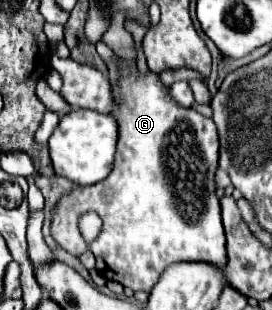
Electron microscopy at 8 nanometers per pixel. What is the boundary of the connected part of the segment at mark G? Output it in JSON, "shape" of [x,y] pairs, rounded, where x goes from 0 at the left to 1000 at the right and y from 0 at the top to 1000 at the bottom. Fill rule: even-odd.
{"shape":[[[434,187],[434,277],[412,277],[419,297],[419,355],[404,361],[434,400],[434,471],[419,503],[412,555],[338,594],[338,600],[272,600],[243,632],[221,632],[191,671],[184,755],[221,800],[265,826],[294,826],[316,806],[338,806],[368,871],[368,826],[382,839],[382,884],[397,903],[426,903],[463,929],[551,942],[603,865],[632,845],[735,845],[757,839],[809,865],[831,865],[831,774],[809,710],[809,645],[794,632],[794,542],[801,542],[801,419],[779,381],[728,368],[706,348],[669,348],[618,303],[618,277],[596,271],[588,239],[544,226],[515,232],[500,206]],[[346,677],[375,710],[375,748],[338,781],[316,787],[287,748],[287,697]]]}

